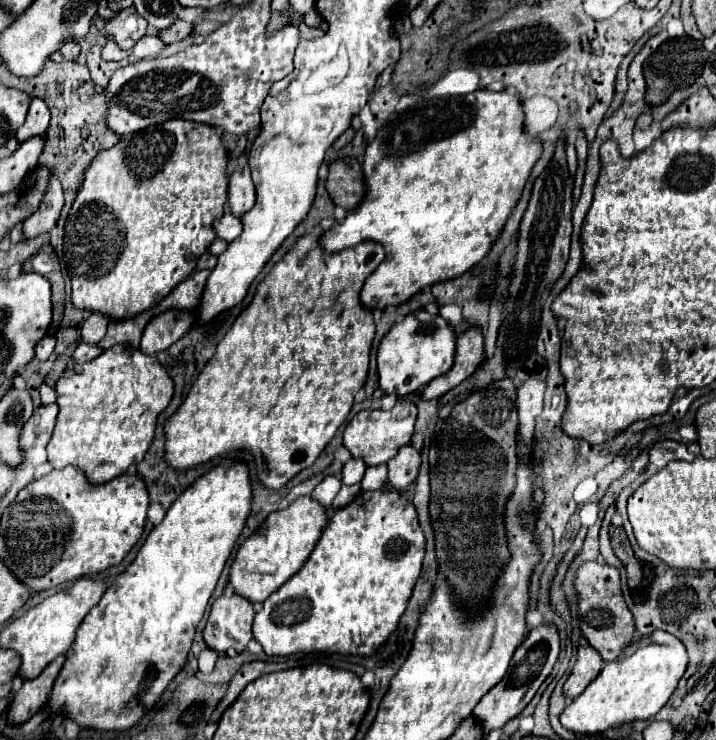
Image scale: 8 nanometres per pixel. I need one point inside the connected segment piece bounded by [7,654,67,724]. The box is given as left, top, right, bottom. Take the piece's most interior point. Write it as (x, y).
(31, 697)

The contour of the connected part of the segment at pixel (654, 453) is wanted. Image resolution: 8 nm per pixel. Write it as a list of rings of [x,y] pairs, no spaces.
[[[663,440],[657,442],[651,450],[649,450],[649,460],[651,464],[655,464],[657,468],[665,468],[669,462],[673,460],[685,460],[685,462],[693,462],[695,456],[687,450],[687,446],[683,442],[673,442],[673,440]]]

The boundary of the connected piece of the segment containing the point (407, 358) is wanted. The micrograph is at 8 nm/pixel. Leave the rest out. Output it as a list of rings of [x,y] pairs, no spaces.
[[[415,310],[407,314],[401,322],[397,322],[381,340],[377,352],[377,368],[379,368],[379,388],[387,394],[397,392],[399,396],[407,396],[417,392],[421,386],[429,384],[433,378],[449,372],[455,360],[455,330],[449,326],[445,318],[439,314],[429,314],[427,310]]]

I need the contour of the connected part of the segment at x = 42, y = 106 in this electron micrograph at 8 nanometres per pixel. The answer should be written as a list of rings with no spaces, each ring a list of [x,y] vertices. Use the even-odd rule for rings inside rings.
[[[33,98],[31,106],[29,106],[29,112],[27,112],[27,120],[15,132],[15,138],[21,144],[21,142],[25,142],[25,140],[29,140],[33,136],[45,136],[47,126],[49,126],[49,108],[47,108],[47,104],[43,100]]]

